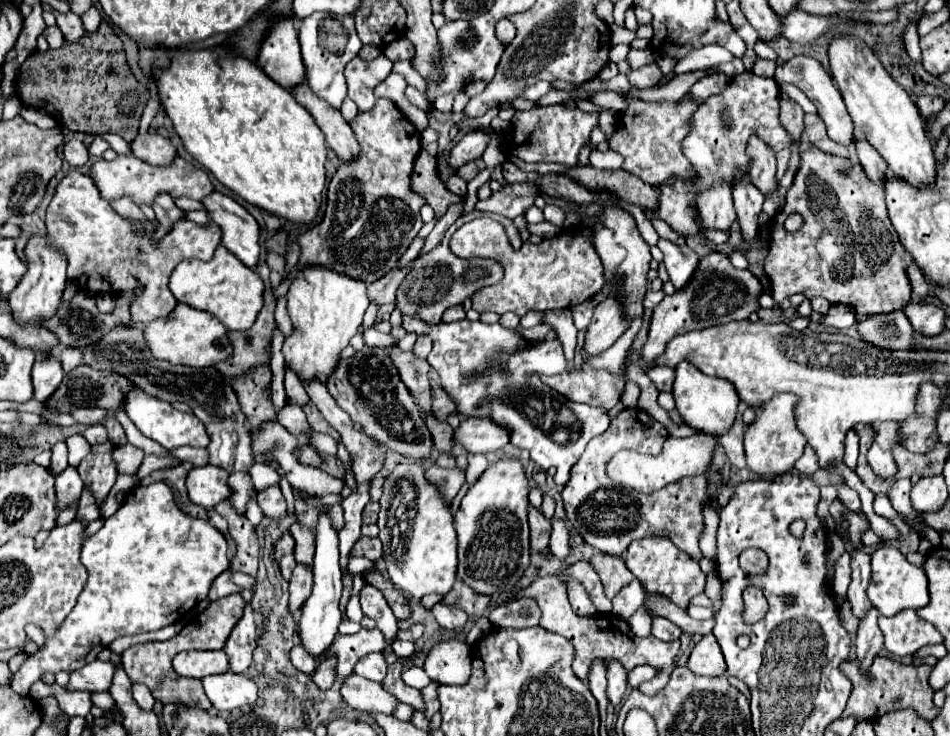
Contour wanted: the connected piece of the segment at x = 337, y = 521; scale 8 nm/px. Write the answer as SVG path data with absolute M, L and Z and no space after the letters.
M332 505L332 507L328 507L328 511L330 513L326 513L326 515L332 519L332 527L336 531L340 531L344 527L344 511L342 511L342 507L340 505Z

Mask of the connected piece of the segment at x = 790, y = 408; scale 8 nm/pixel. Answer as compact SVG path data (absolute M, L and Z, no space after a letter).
M782 393L776 395L766 407L756 415L754 423L748 425L744 437L744 449L748 459L748 469L756 475L784 475L794 469L794 463L802 457L806 447L806 437L796 429L794 419L796 395Z

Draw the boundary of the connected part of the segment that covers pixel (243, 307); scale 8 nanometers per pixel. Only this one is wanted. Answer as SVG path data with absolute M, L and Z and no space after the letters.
M218 247L210 261L186 259L178 263L178 267L170 275L170 291L178 301L194 309L212 313L226 329L246 331L262 309L264 283L254 269L246 267L236 255L226 251L224 247Z

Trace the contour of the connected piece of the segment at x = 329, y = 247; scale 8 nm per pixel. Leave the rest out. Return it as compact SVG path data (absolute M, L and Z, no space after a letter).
M376 99L372 111L358 113L356 119L350 123L350 127L362 145L360 159L338 167L328 187L328 205L326 205L324 219L296 239L296 243L300 245L300 259L296 267L290 271L290 275L278 285L278 289L274 289L276 297L286 295L290 283L304 267L324 267L356 281L374 283L396 267L398 259L406 253L412 239L422 229L420 207L426 201L420 195L416 195L410 185L412 163L420 151L420 133L416 131L416 127L398 111L398 107L390 99Z

